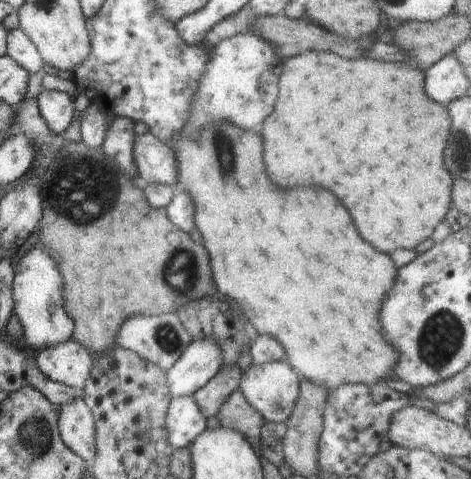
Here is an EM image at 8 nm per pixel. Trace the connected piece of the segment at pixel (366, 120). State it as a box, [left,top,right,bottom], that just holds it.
[258,51,452,252]

